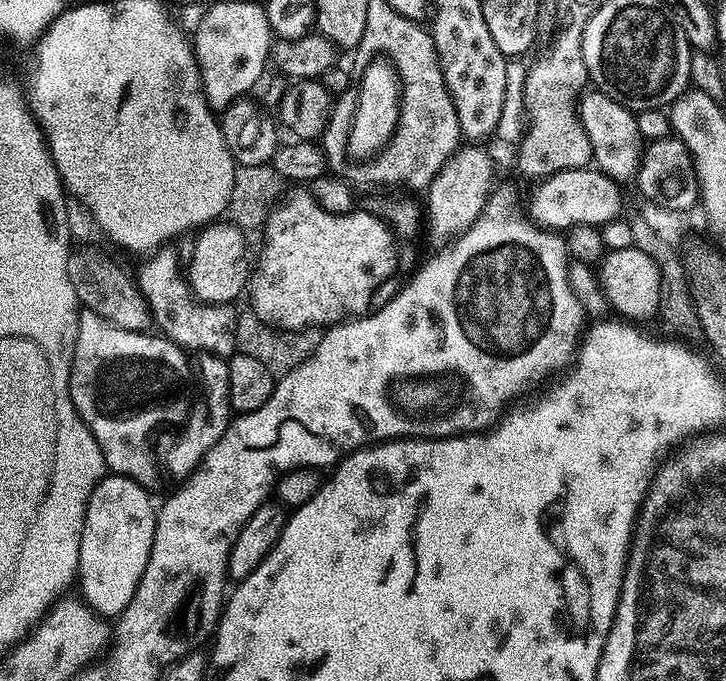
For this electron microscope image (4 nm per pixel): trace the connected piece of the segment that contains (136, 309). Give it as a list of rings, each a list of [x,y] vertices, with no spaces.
[[[77,247],[68,259],[70,282],[74,282],[73,296],[79,298],[87,311],[98,314],[116,328],[131,332],[148,332],[153,327],[152,311],[140,293],[140,285],[131,275],[127,276],[110,257],[96,248]]]

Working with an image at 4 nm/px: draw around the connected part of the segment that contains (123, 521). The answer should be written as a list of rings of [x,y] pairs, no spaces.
[[[105,475],[104,479],[94,486],[88,499],[84,515],[84,529],[80,543],[80,570],[78,573],[79,595],[85,604],[101,618],[119,617],[122,610],[134,598],[134,590],[142,578],[142,570],[146,570],[146,562],[150,558],[150,546],[154,542],[154,526],[156,525],[157,505],[152,505],[149,489],[125,476]]]

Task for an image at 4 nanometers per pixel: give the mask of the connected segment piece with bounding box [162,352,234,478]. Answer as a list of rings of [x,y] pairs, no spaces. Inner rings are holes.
[[[209,352],[199,353],[194,360],[194,372],[198,377],[198,384],[204,387],[204,408],[193,407],[179,429],[180,437],[168,448],[168,457],[163,457],[162,464],[172,476],[183,478],[189,476],[202,462],[202,458],[222,438],[222,434],[228,429],[228,421],[233,419],[232,403],[230,402],[230,370],[225,357],[215,356]]]

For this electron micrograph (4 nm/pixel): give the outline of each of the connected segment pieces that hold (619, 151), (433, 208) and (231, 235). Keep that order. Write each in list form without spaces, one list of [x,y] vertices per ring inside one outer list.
[[[595,90],[589,91],[581,99],[578,107],[580,121],[590,138],[595,167],[617,182],[635,181],[642,155],[642,141],[636,121],[637,113],[618,102],[614,102],[614,98]]]
[[[461,146],[442,166],[426,189],[426,238],[435,246],[447,246],[461,236],[482,214],[494,191],[492,160],[484,146]]]
[[[213,222],[199,229],[200,237],[196,240],[196,245],[192,248],[192,257],[186,260],[186,279],[188,287],[192,290],[192,295],[198,300],[203,300],[205,304],[232,304],[245,291],[250,279],[250,260],[244,257],[244,236],[245,229],[237,227],[231,222]]]

